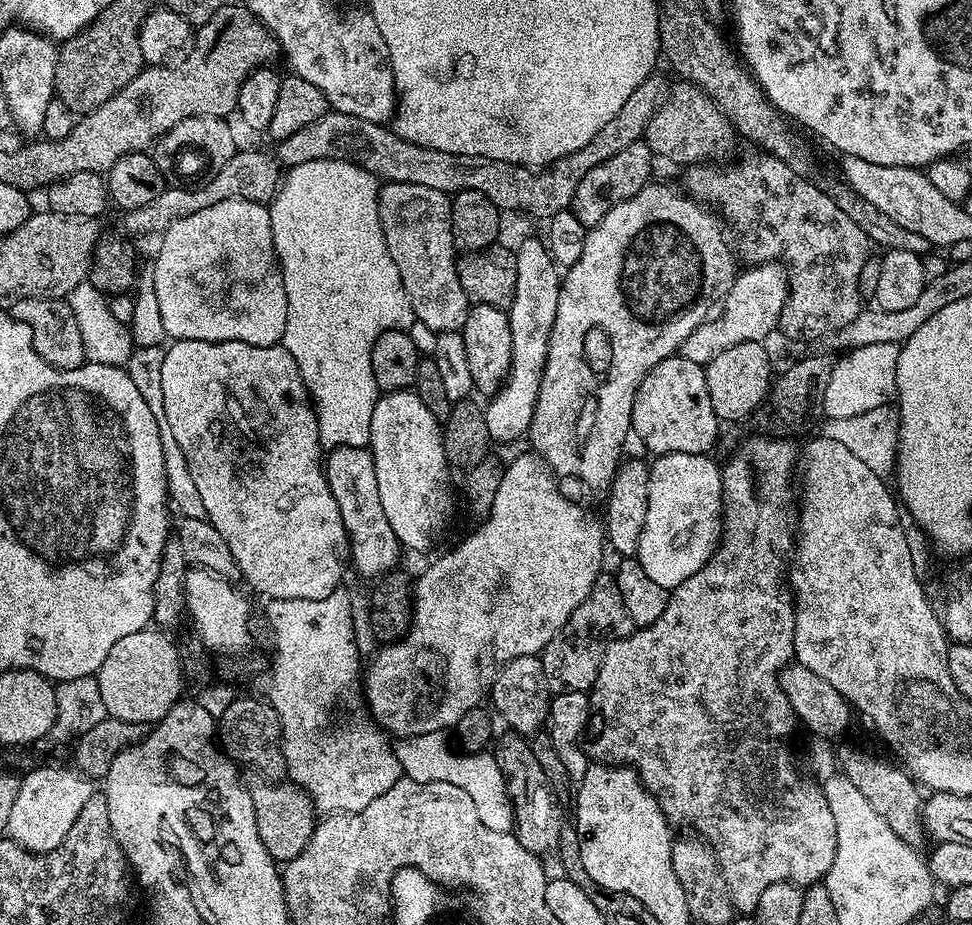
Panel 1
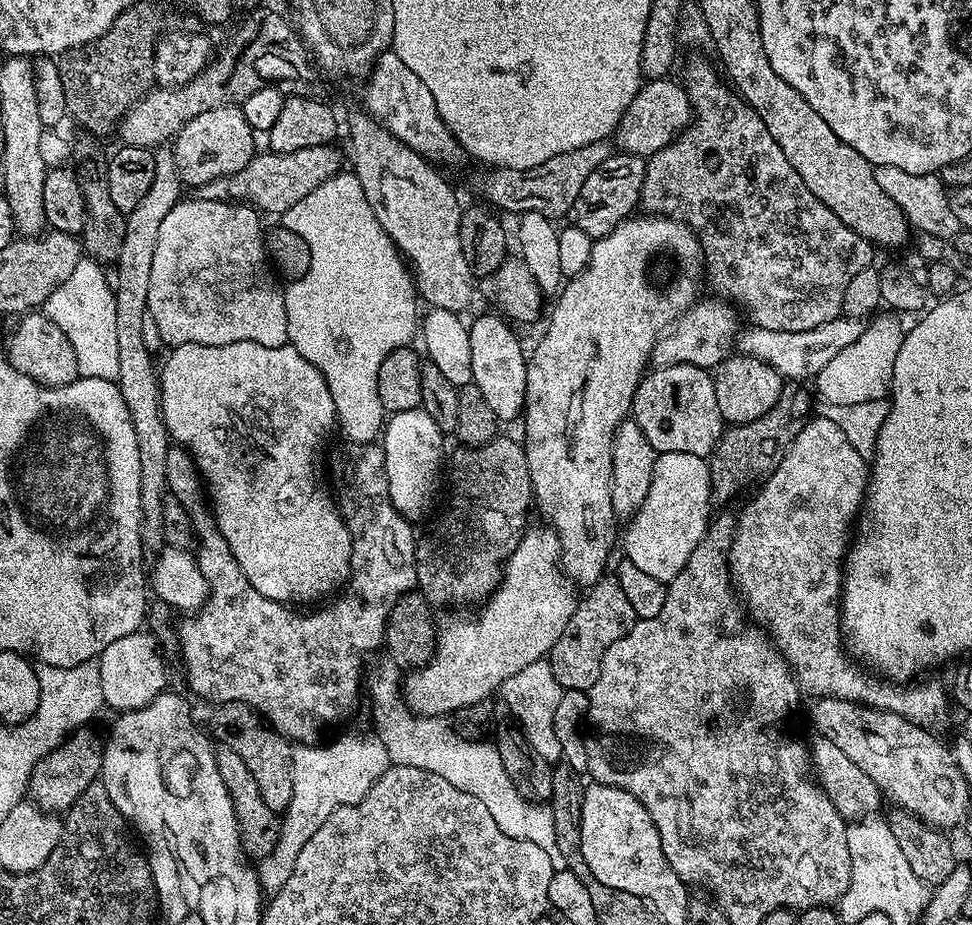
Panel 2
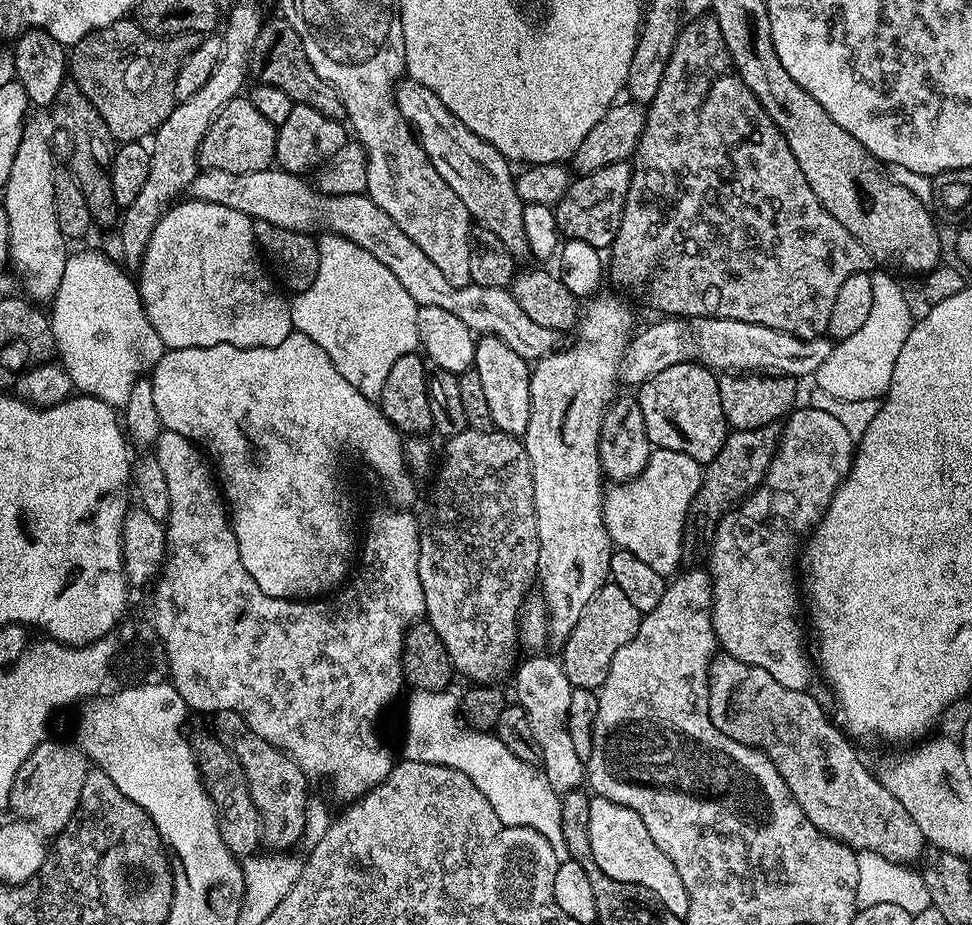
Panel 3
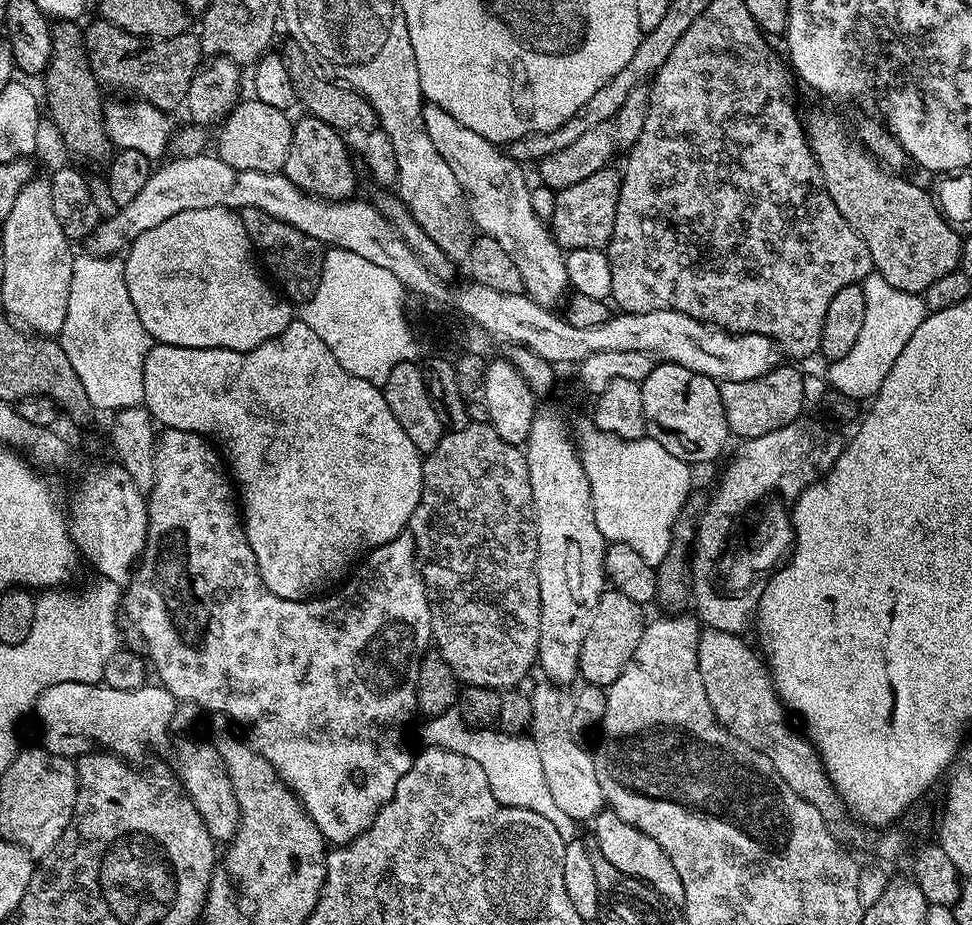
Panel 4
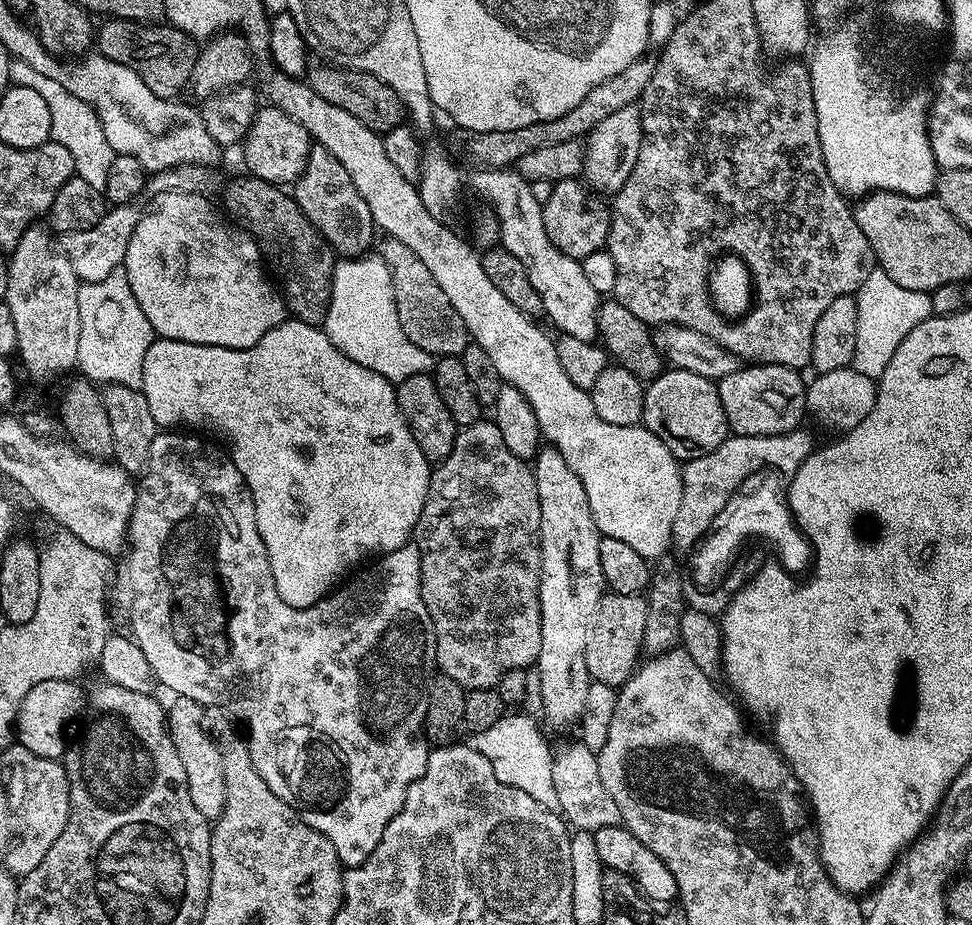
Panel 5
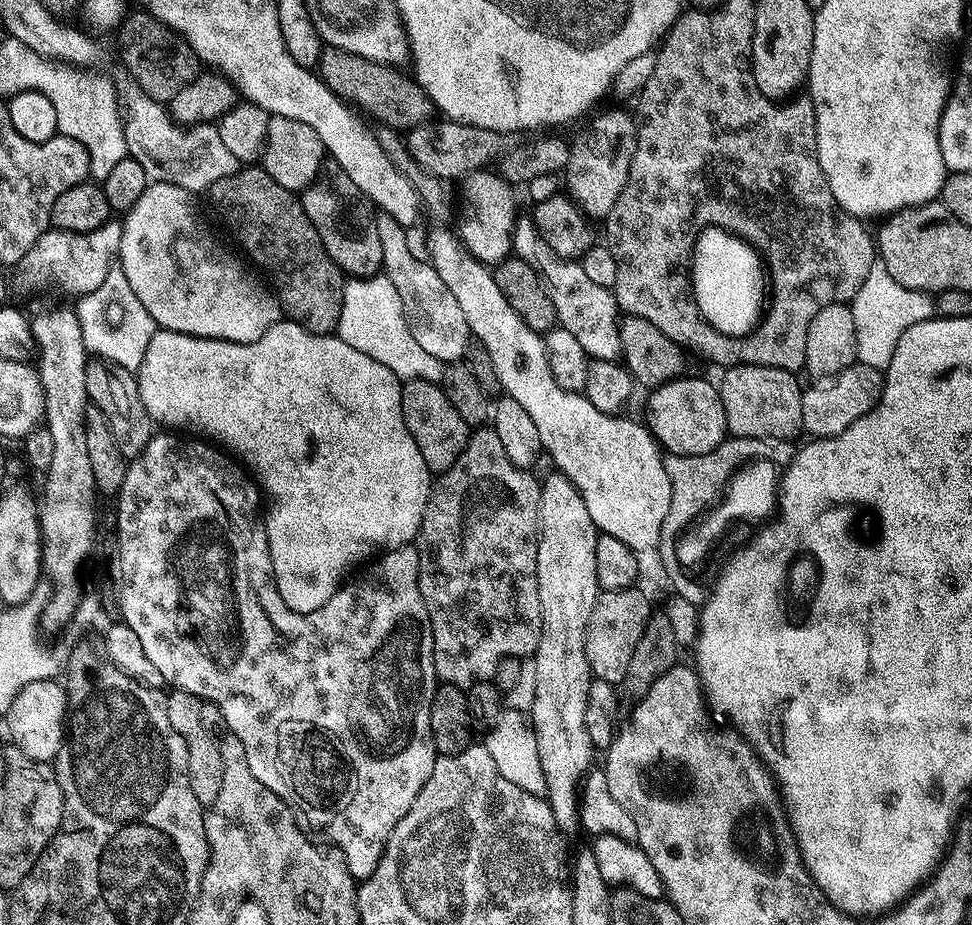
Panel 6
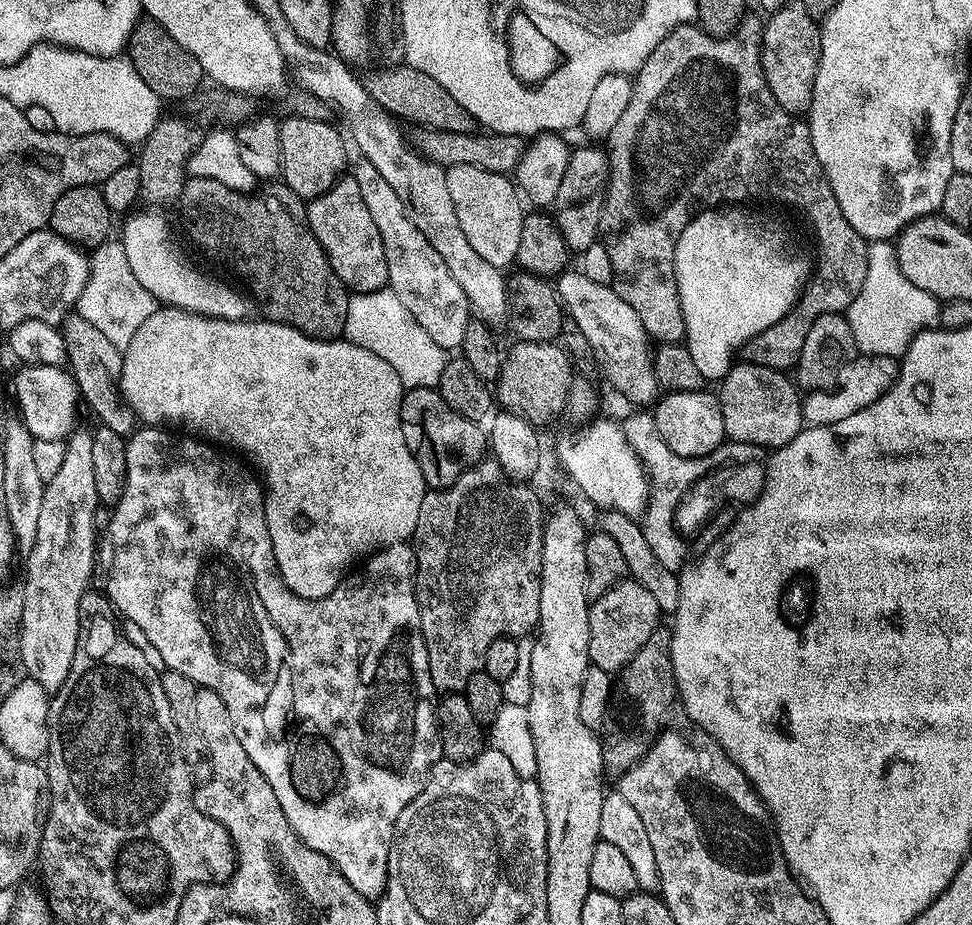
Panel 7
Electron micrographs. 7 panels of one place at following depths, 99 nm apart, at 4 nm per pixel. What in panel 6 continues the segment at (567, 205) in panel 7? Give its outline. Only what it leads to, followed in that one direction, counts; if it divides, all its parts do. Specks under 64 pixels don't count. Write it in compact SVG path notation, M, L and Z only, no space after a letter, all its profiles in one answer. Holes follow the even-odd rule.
M604 112L596 116L576 137L571 137L568 161L562 173L563 183L568 183L567 195L589 221L607 221L622 186L630 174L630 162L636 153L637 121L624 112Z

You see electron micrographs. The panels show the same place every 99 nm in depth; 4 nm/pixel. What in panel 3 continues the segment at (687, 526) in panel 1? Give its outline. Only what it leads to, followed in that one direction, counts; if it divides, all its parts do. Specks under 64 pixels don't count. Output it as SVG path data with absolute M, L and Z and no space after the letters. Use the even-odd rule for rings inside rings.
M653 447L645 469L637 477L624 483L613 483L604 497L604 521L613 545L622 550L630 550L641 562L647 562L658 574L671 577L682 564L682 530L686 522L686 510L698 486L702 475L702 465L690 454L678 454L678 450L666 450Z

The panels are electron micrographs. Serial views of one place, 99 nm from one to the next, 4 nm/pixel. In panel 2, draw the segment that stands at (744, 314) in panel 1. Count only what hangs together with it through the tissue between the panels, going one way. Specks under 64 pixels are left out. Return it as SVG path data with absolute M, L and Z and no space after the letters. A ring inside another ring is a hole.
M701 299L692 307L687 308L674 321L674 326L669 327L664 335L656 339L650 361L653 369L689 364L690 366L712 370L724 361L725 356L729 355L731 348L728 347L731 344L733 347L734 341L742 328L741 317L738 315L737 309L727 299L711 299Z

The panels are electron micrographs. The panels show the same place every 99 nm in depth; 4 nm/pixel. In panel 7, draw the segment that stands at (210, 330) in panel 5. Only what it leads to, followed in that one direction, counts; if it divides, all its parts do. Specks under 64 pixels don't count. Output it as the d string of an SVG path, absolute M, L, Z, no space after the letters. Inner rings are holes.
M148 206L145 212L140 212L141 210L133 211L125 219L129 220L124 224L122 255L126 258L126 262L130 262L130 270L134 272L134 278L138 280L142 290L146 290L152 295L156 299L157 305L160 306L180 309L195 316L205 316L214 320L247 321L250 316L250 313L248 313L249 297L243 291L240 293L238 289L231 288L226 281L219 280L218 277L207 276L206 273L199 272L192 265L191 258L184 253L183 246L176 241L176 236L172 233L171 222L162 213L155 212L152 208L155 207Z

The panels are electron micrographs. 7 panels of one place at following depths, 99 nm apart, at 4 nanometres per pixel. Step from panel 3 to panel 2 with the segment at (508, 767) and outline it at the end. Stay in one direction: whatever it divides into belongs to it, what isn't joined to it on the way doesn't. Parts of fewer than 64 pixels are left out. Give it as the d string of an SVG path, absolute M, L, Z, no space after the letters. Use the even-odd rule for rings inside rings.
M381 658L373 668L371 665L366 676L366 692L367 695L368 692L372 695L372 720L376 723L374 734L380 739L382 746L386 746L389 761L392 764L430 770L430 774L446 778L450 786L458 786L458 790L474 794L474 798L478 798L478 802L482 802L486 810L490 810L502 834L534 842L534 846L542 846L542 850L550 854L552 869L563 869L564 859L558 850L558 842L554 835L551 807L544 802L533 802L520 794L510 774L506 774L502 758L498 758L495 743L467 740L456 732L447 719L438 716L417 716L416 713L408 711L398 699L397 689L396 692L392 689L392 672L394 673L392 661Z

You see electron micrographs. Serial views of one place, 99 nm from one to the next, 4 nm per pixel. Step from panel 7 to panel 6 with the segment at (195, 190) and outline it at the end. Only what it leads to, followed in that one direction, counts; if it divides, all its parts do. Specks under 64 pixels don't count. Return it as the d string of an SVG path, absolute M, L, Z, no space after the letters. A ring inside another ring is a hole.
M244 166L234 175L209 185L206 196L212 199L221 222L232 231L233 238L240 243L239 251L249 261L252 259L269 276L267 279L274 289L276 299L280 301L283 315L314 334L333 335L340 326L346 277L334 262L334 258L326 254L326 246L322 246L322 238L318 238L314 222L306 218L306 210L299 195L286 190L286 186L278 186L278 182L270 178L263 166Z

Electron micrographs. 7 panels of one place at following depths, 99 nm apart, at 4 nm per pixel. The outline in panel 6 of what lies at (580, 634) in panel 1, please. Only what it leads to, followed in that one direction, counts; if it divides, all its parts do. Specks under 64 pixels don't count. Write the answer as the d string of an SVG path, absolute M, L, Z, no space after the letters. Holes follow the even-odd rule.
M633 586L601 591L596 597L586 630L586 662L597 680L620 686L626 678L626 670L630 670L634 646L638 646L638 638L642 638L642 630L646 630L646 622L654 611L654 605L648 601L647 594L638 589Z

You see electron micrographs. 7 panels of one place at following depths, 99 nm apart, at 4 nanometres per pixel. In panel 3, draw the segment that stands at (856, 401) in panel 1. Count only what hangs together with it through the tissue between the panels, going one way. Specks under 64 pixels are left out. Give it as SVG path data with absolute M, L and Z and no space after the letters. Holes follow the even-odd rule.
M888 270L871 273L874 282L874 302L866 322L850 338L837 340L830 350L830 358L818 366L814 377L815 387L826 390L833 398L847 401L862 399L880 400L888 392L890 378L894 374L894 362L898 362L906 338L914 323L912 308L904 288ZM880 271L880 272L876 272ZM893 276L893 277L892 277Z

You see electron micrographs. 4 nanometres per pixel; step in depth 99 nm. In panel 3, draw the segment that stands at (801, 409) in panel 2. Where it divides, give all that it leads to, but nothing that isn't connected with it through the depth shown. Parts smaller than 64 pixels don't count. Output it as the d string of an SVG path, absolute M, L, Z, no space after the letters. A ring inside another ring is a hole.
M779 423L758 426L754 430L732 430L722 442L722 450L714 454L714 458L703 465L698 494L690 502L690 510L686 510L686 522L682 530L682 557L685 561L696 560L707 553L718 522L726 512L732 511L737 504L756 489L764 481L770 462L780 444L782 428Z

